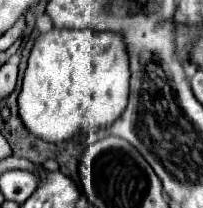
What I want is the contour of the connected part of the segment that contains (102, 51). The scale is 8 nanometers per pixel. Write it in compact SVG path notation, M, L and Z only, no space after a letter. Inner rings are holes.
M51 27L33 43L19 95L19 115L25 127L51 143L79 131L97 131L111 125L127 107L129 77L127 43L119 31Z

